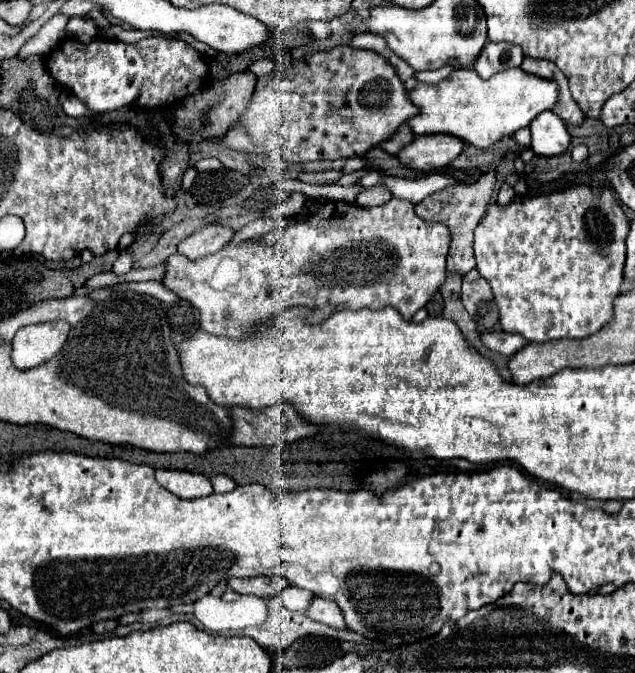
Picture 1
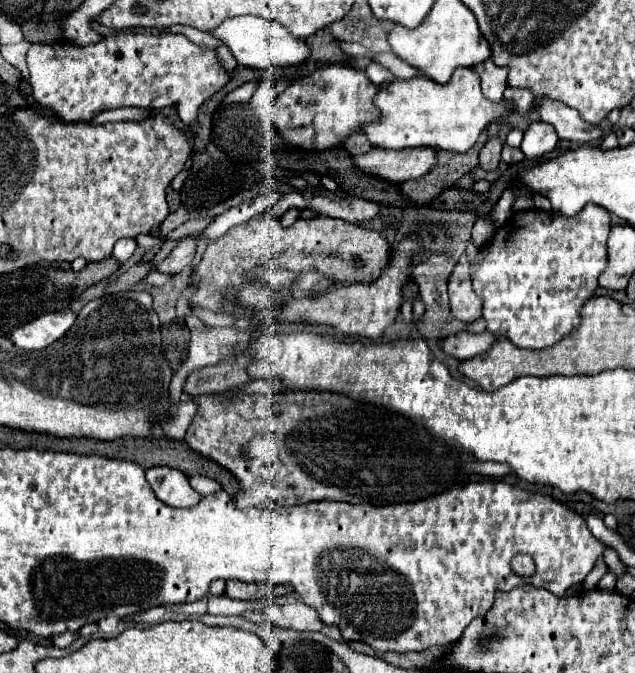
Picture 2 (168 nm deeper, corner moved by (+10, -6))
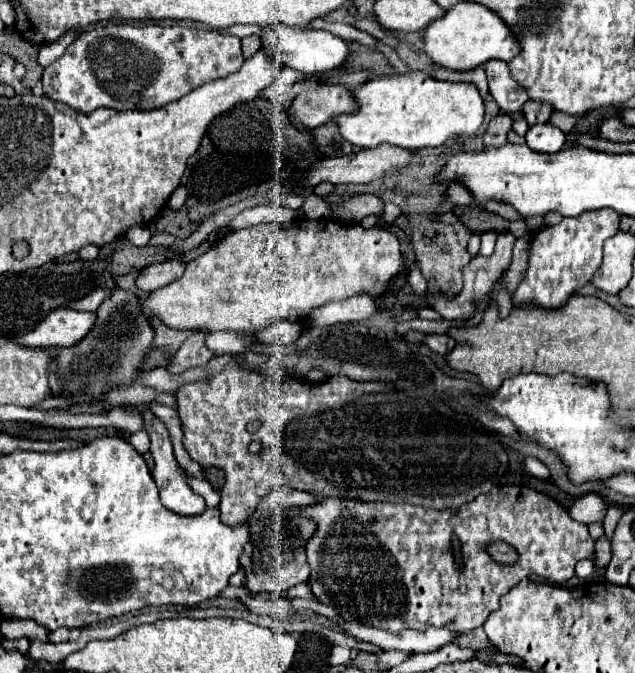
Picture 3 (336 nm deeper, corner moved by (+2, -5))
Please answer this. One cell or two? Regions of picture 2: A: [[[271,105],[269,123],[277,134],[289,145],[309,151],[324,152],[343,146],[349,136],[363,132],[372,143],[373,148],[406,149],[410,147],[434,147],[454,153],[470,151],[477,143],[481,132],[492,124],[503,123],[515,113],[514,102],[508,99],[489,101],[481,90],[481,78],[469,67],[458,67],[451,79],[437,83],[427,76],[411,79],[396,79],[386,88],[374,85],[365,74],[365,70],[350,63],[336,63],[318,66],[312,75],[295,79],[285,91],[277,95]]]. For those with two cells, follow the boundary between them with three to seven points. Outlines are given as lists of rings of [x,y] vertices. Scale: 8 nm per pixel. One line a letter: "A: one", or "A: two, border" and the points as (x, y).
A: two, border (380, 88), (373, 100), (380, 111), (380, 119), (369, 122), (362, 131)

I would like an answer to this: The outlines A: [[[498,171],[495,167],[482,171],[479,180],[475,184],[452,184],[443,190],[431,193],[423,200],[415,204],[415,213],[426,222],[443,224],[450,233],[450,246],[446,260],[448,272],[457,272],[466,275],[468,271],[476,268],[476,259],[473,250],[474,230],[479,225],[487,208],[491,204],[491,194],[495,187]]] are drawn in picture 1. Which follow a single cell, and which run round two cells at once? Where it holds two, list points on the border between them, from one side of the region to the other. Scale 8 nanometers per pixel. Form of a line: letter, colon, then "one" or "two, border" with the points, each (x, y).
A: one

